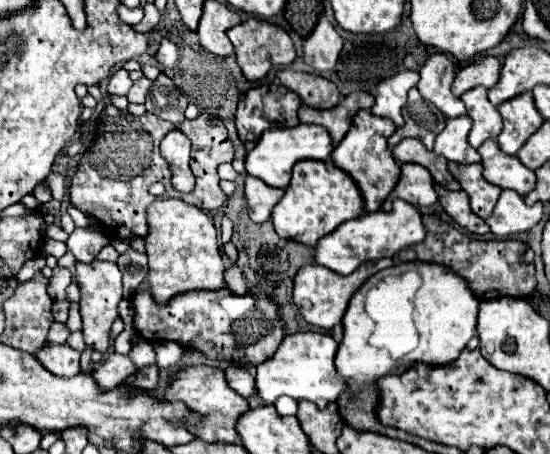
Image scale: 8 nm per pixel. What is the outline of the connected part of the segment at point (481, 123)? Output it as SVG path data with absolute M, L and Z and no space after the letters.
M476 86L474 90L468 90L460 96L466 104L468 116L472 118L472 130L468 136L468 142L472 148L478 148L484 140L496 138L502 130L502 118L500 112L490 104L486 90L482 86Z

